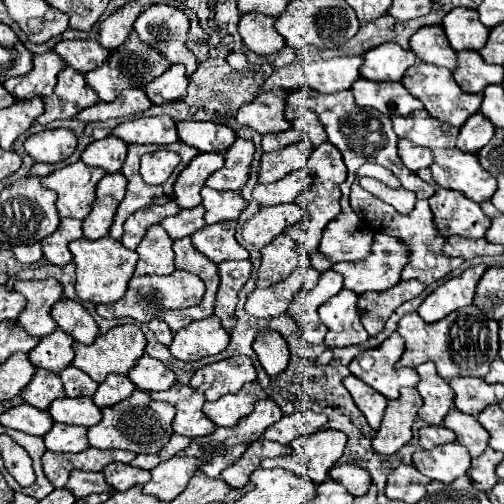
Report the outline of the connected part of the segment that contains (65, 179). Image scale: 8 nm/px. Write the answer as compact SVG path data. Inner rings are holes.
M79 160L41 178L41 184L57 192L57 212L61 218L83 220L93 208L95 186L103 176L101 168L91 168Z

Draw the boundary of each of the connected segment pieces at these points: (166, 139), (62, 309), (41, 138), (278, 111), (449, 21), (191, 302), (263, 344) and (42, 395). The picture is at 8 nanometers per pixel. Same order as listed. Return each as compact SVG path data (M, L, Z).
M169 116L129 120L129 122L123 122L123 124L115 126L111 134L121 138L125 144L167 146L167 144L173 144L173 142L179 140L179 136L175 132L175 122Z
M61 298L59 302L53 304L51 316L65 334L69 334L73 340L81 344L93 344L95 338L99 336L99 328L95 320L79 302Z
M65 128L43 130L25 140L25 152L41 164L57 164L67 160L75 152L75 146L77 138Z
M281 90L263 92L253 102L245 104L237 112L237 122L243 126L249 126L257 130L259 134L271 134L271 132L285 132L289 128L289 122L283 116L287 94Z
M453 8L445 16L443 30L455 52L481 50L489 38L489 28L479 22L479 14L473 8Z
M175 270L169 276L133 276L129 280L125 296L109 306L107 304L97 306L97 314L101 318L107 318L107 314L109 314L115 318L129 316L129 318L135 318L137 322L149 322L153 318L159 318L161 310L177 310L177 308L197 306L201 302L203 292L205 292L203 280L195 274L185 272L185 270Z
M273 330L261 332L261 336L257 336L257 340L253 342L253 350L265 372L273 378L279 376L289 364L289 348L281 334Z
M37 368L37 372L33 374L31 382L21 390L21 398L41 410L47 410L49 404L57 398L65 398L65 390L63 390L63 382L59 378L59 374L53 374L49 370Z

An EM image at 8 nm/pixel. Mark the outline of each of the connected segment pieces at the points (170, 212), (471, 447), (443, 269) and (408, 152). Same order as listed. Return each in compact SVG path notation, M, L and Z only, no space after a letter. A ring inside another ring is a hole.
M171 200L171 202L163 204L163 206L153 204L153 206L147 206L147 208L137 210L137 212L131 214L131 216L127 218L127 222L125 222L125 234L123 234L123 238L121 238L123 246L129 248L129 250L135 250L135 248L139 246L139 242L143 240L143 236L145 236L145 232L147 232L149 226L159 224L161 220L165 220L165 218L169 218L169 216L175 216L179 210L181 210L181 208L177 206L175 200Z
M453 408L445 416L443 424L457 434L457 442L463 444L473 458L477 458L485 452L489 434L481 428L481 424L477 422L475 416L465 416L463 412L457 412L457 408Z
M364 164L359 168L353 186L351 186L351 206L353 206L353 210L359 214L359 218L365 220L369 226L381 226L379 232L387 232L389 236L395 236L397 240L401 240L401 242L407 246L409 262L405 264L405 268L403 268L403 272L401 272L401 278L403 278L403 280L415 278L415 280L419 280L419 282L423 282L423 284L433 284L435 280L447 278L453 270L457 270L457 268L463 264L461 258L447 258L447 256L443 254L443 242L445 242L445 240L441 240L441 236L435 234L437 230L433 228L431 208L429 208L427 200L419 200L419 202L415 204L415 210L413 210L411 214L399 214L391 204L385 204L385 202L379 200L377 196L373 196L373 194L369 194L367 190L363 190L358 182L358 175L377 178L377 180L381 180L383 184L387 184L387 186L391 186L393 189L400 187L400 181L394 174L391 174L389 170L381 168L380 165Z
M407 140L399 142L399 158L411 172L429 167L433 162L433 156L428 148L415 146L413 142L407 142Z

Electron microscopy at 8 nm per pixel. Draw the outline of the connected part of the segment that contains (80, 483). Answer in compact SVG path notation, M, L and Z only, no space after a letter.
M73 470L69 474L69 482L65 488L71 490L77 498L85 498L89 494L113 492L113 488L105 482L103 472L83 472L83 470Z

